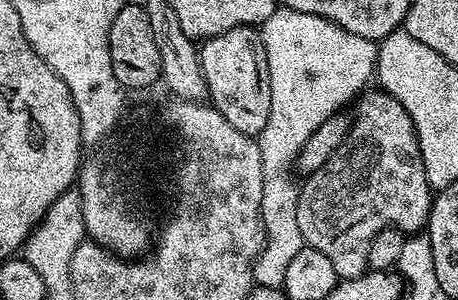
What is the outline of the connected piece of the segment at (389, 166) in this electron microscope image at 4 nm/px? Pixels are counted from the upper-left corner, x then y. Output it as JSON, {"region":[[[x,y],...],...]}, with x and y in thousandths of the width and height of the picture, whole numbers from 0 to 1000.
{"region":[[[838,303],[786,313],[788,337],[758,463],[686,577],[664,593],[653,630],[653,770],[662,770],[668,820],[705,837],[723,863],[738,927],[786,923],[806,897],[801,837],[810,837],[810,797],[849,750],[886,770],[919,770],[937,733],[937,693],[945,687],[948,647],[924,570],[924,517],[915,503],[910,440],[897,410],[897,383],[880,370],[880,350]]]}

